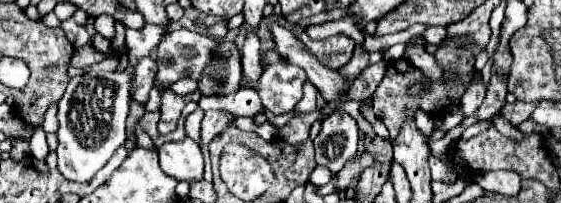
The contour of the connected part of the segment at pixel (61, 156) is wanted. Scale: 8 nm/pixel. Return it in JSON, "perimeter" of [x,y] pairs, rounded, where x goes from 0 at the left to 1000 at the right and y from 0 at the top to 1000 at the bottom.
{"perimeter":[[[234,325],[223,355],[191,355],[184,374],[134,374],[127,384],[116,473],[105,522],[105,719],[102,798],[105,847],[116,887],[155,897],[162,887],[205,759],[205,739],[223,700],[223,581],[230,562],[230,374]]]}

